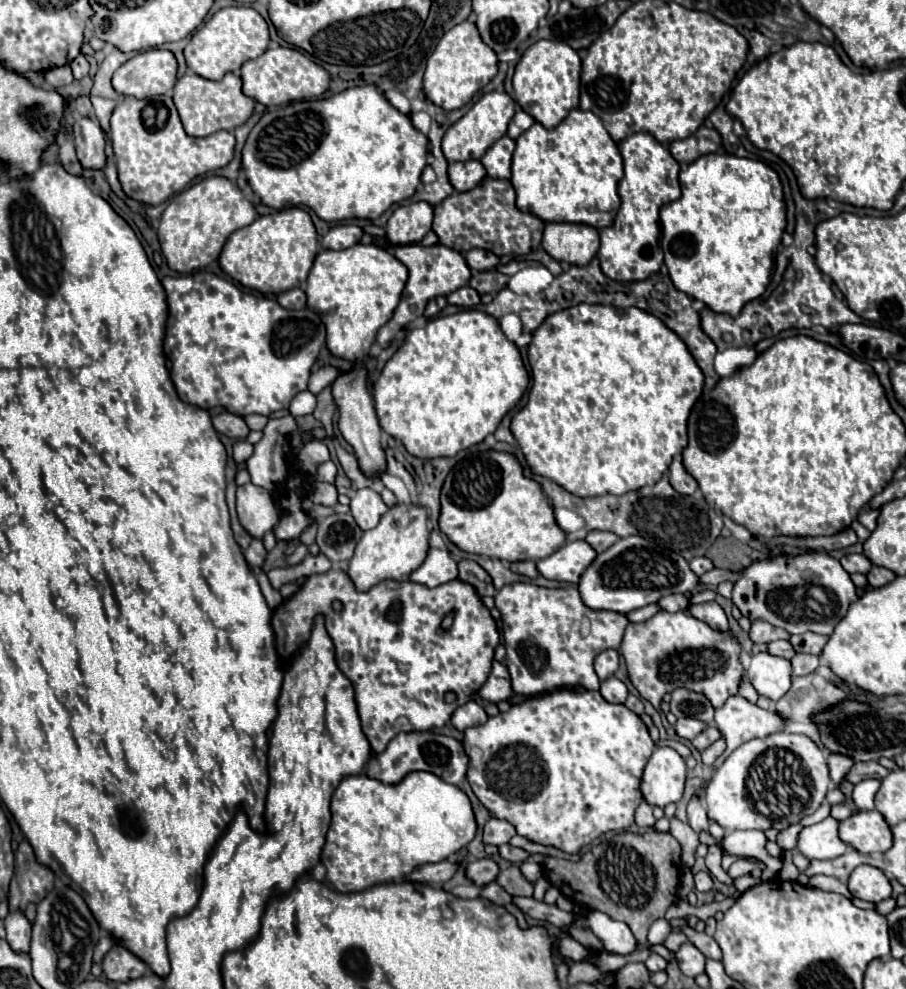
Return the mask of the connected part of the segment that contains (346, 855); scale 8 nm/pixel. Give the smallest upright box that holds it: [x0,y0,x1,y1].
[321,772,477,892]

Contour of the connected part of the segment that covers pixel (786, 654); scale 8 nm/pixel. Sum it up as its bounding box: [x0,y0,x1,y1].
[767,640,795,660]

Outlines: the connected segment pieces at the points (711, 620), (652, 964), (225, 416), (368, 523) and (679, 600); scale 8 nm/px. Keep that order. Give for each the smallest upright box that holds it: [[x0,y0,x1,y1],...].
[[689,602,729,632],[645,952,667,972],[213,412,249,438],[351,488,387,532],[657,594,687,612]]

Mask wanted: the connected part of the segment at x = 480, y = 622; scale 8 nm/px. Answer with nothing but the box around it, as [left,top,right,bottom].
[271,570,501,752]

